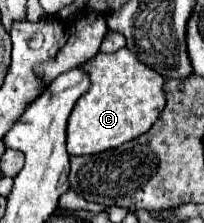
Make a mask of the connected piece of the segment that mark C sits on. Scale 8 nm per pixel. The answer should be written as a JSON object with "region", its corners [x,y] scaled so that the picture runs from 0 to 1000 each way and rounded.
{"region":[[[593,215],[564,242],[485,233],[417,278],[407,305],[436,323],[456,386],[377,448],[338,529],[328,673],[348,700],[485,691],[574,664],[711,601],[779,529],[809,457],[809,350],[711,296],[623,215]]]}

